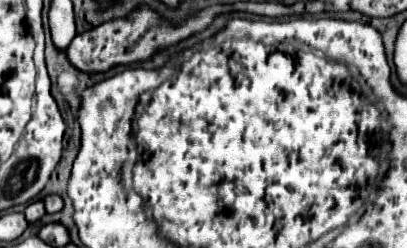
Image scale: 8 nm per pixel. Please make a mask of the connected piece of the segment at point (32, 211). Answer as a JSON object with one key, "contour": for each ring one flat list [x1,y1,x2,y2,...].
{"contour":[[34,201,34,203,30,203,30,205,26,207,26,211,24,211,24,215,26,215,26,219,28,219,30,223,38,221,44,213,46,213,46,211,44,211,44,203,42,203,42,201]]}

